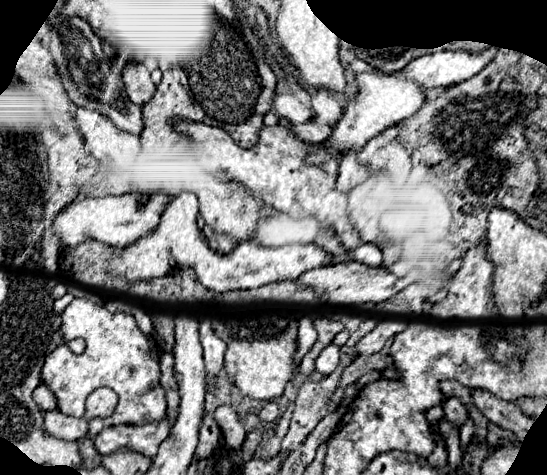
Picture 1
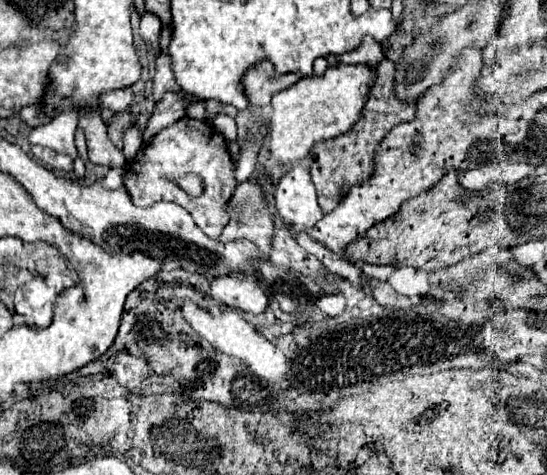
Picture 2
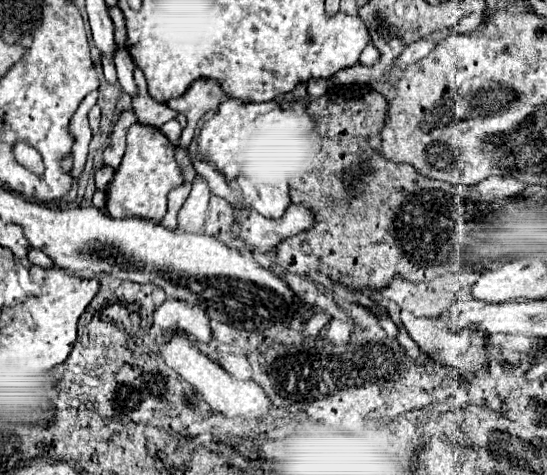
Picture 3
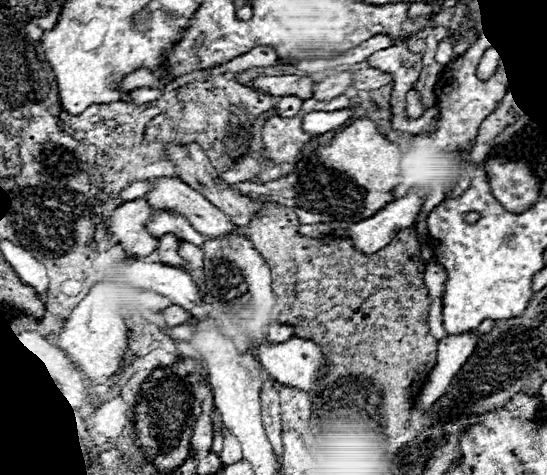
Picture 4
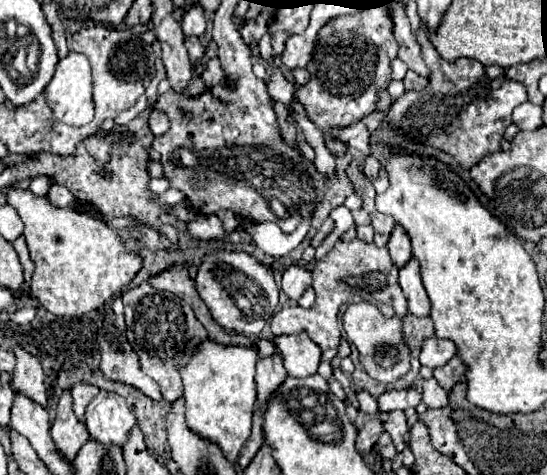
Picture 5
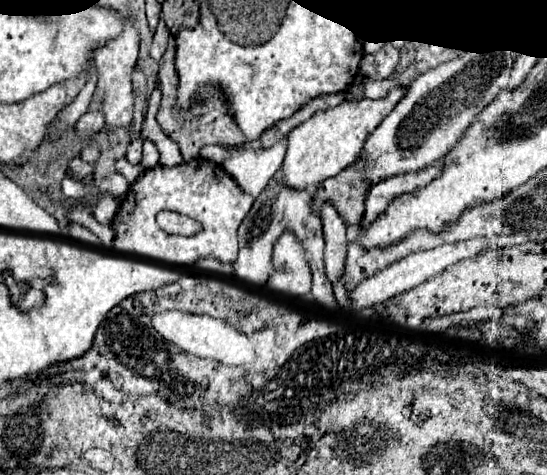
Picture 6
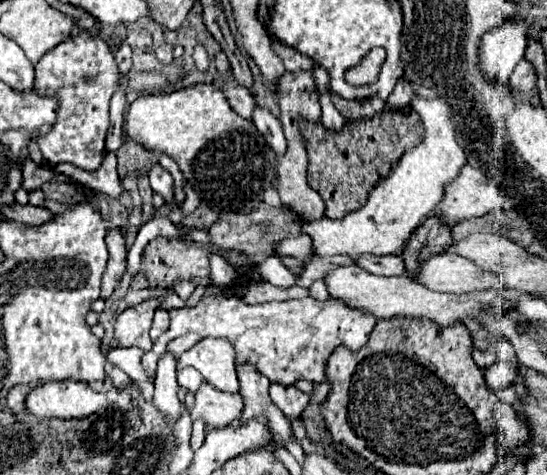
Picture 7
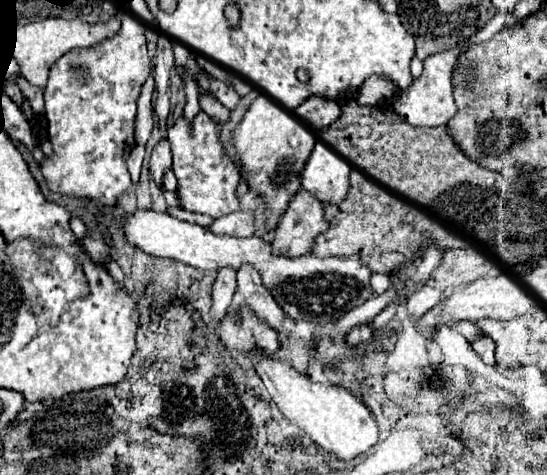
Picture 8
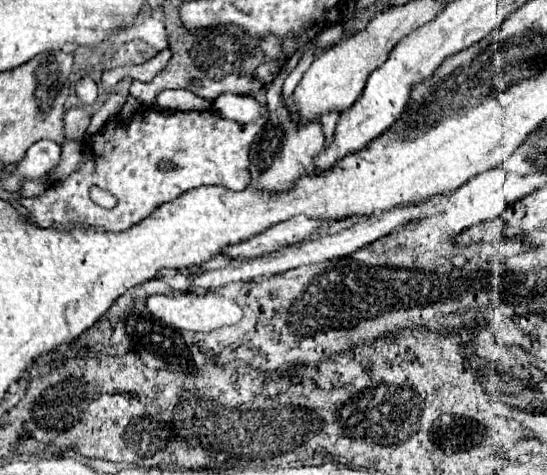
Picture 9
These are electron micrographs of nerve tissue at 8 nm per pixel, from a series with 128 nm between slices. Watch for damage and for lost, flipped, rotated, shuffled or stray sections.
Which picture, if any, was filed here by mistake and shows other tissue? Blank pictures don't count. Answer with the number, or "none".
5

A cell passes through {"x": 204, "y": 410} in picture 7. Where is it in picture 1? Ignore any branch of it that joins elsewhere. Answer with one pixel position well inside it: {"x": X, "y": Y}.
{"x": 384, "y": 151}

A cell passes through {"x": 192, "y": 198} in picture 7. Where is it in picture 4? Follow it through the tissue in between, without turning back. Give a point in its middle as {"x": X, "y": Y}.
{"x": 320, "y": 122}

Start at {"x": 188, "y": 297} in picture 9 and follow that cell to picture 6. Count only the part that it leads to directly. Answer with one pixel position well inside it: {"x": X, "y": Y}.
{"x": 203, "y": 337}

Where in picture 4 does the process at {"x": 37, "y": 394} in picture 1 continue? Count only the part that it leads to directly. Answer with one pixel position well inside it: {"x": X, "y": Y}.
{"x": 539, "y": 281}

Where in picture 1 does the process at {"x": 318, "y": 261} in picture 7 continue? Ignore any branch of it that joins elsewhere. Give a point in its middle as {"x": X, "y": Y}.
{"x": 222, "y": 243}

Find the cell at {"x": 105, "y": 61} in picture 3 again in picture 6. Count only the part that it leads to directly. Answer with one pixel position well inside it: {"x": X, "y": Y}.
{"x": 161, "y": 41}

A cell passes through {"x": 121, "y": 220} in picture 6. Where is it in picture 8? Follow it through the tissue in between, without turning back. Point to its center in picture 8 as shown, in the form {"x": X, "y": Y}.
{"x": 207, "y": 185}

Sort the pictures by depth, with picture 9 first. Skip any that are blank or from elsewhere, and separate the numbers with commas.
9, 6, 2, 3, 8, 4, 1, 7

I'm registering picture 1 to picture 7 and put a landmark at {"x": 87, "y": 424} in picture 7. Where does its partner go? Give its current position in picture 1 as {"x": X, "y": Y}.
{"x": 517, "y": 194}

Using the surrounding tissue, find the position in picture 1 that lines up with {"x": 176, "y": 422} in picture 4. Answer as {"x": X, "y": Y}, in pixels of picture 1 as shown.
{"x": 202, "y": 71}

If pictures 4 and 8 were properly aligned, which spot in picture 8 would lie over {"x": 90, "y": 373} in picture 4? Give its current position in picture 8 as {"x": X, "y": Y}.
{"x": 376, "y": 452}

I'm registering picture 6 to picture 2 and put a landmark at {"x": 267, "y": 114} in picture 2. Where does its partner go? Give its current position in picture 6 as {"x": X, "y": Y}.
{"x": 268, "y": 156}

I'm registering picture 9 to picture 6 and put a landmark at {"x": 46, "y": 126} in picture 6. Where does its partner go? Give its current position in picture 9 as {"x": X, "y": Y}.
{"x": 43, "y": 85}

